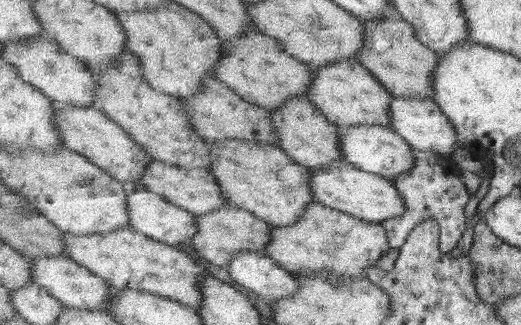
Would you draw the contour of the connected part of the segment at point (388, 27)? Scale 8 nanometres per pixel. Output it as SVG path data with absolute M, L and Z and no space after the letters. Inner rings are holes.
M386 17L366 19L364 26L367 44L356 60L371 70L394 97L432 99L435 93L434 79L430 76L433 76L437 66L441 64L441 56L417 37L417 28L403 18L388 20Z

